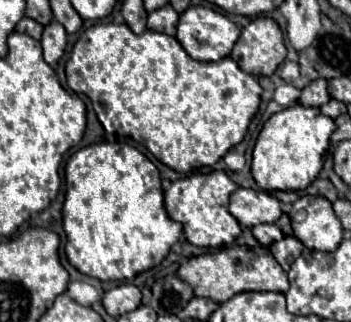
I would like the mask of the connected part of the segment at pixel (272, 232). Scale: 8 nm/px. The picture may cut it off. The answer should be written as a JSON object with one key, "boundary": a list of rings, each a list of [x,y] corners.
{"boundary":[[[275,223],[255,225],[251,231],[253,231],[253,237],[255,237],[261,245],[265,245],[265,247],[269,247],[271,243],[283,239],[283,233],[281,233],[281,229],[279,229]]]}

